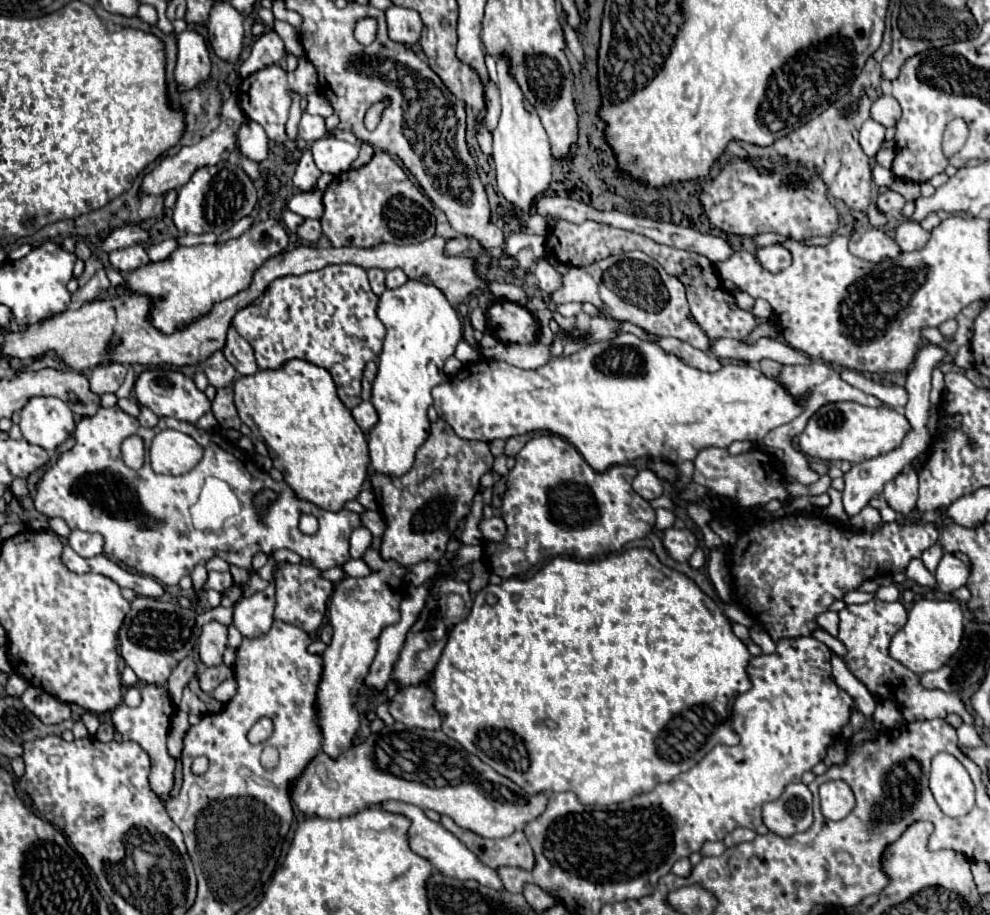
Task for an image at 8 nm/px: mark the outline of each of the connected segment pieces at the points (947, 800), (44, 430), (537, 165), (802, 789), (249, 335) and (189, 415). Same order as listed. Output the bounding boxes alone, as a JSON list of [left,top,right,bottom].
[[930,753,974,817],[20,397,74,451],[494,57,552,213],[762,783,812,837],[232,265,382,409],[134,369,210,423]]

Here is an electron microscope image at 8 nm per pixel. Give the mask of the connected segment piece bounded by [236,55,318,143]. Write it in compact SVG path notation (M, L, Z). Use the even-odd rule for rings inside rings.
M302 55L298 59L298 67L294 71L286 71L280 65L268 65L256 73L252 73L250 77L246 77L242 81L242 85L238 87L238 103L244 111L246 117L254 119L256 123L260 123L268 135L270 141L274 143L286 143L286 121L288 121L288 111L292 105L292 97L290 91L296 91L302 96L308 96L318 90L318 75L314 65L310 65L310 61L306 61L306 55Z

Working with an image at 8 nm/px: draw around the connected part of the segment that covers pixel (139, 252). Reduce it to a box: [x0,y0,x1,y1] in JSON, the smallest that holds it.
[110,245,150,273]

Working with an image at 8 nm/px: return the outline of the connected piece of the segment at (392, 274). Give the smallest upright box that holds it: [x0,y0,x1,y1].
[386,269,408,289]

